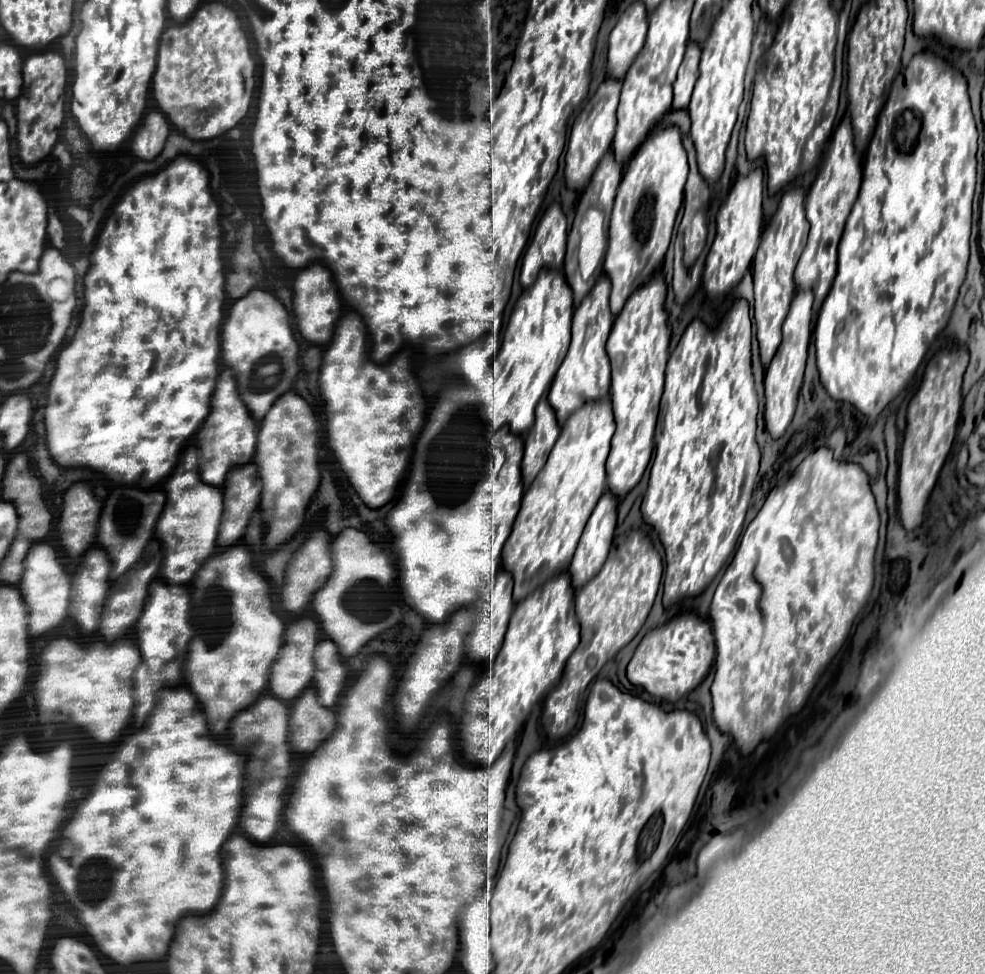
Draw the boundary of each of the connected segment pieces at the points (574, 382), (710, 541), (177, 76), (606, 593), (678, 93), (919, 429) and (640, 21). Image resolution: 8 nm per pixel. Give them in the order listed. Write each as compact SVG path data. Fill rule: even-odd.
M603 275L573 313L573 339L567 357L561 363L547 395L547 401L553 407L559 425L563 425L567 417L587 401L599 401L609 395L611 367L605 351L605 343L613 327L613 315L609 311L609 291L611 291L611 281Z
M737 299L715 330L708 329L699 319L695 319L683 333L667 363L667 379L654 435L655 459L651 467L649 487L641 503L643 521L659 533L659 539L667 553L663 583L665 607L671 607L671 603L681 597L703 593L737 547L747 513L745 507L749 507L751 491L755 487L759 471L759 447L755 441L757 409L759 403L751 373L749 305L747 301Z
M205 3L191 21L163 31L153 97L159 111L189 139L207 141L239 125L253 99L253 69L249 41L237 15L223 3Z
M641 531L617 537L603 569L575 595L575 613L581 623L581 643L567 661L561 683L549 693L543 711L543 729L549 735L569 735L581 715L583 693L599 675L603 665L613 659L643 627L663 577L663 563L651 541Z
M689 43L685 59L679 67L677 81L673 85L673 109L687 109L689 107L689 97L691 97L695 81L697 81L699 55L701 55L701 49L695 43Z
M965 349L937 353L937 357L927 363L921 389L909 403L907 431L905 431L901 463L899 463L899 515L907 531L913 531L923 523L925 505L937 483L939 471L951 451L951 445L957 433L961 403L963 403L961 379L963 379L967 361L969 361L969 355Z
M635 1L617 21L609 35L609 77L623 79L631 63L643 49L647 35L647 11L641 1Z

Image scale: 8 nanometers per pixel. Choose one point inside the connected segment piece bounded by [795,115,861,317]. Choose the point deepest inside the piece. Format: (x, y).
(829, 202)

